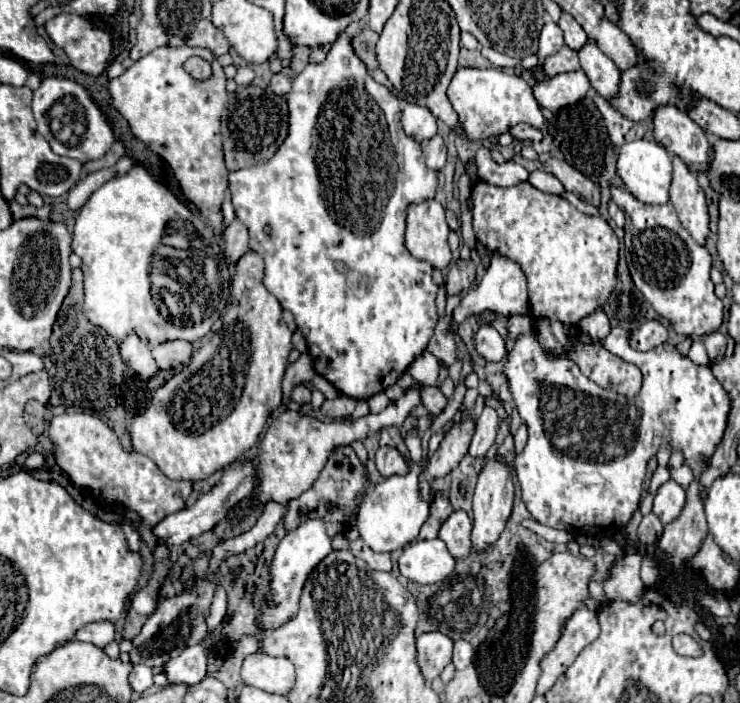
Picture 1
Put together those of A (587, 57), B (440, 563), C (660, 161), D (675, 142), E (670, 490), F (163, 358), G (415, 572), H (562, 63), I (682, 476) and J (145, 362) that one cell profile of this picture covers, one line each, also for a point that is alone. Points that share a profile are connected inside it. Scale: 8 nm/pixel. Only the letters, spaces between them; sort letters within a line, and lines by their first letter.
A
B G
C
D
E
F
H
I
J

